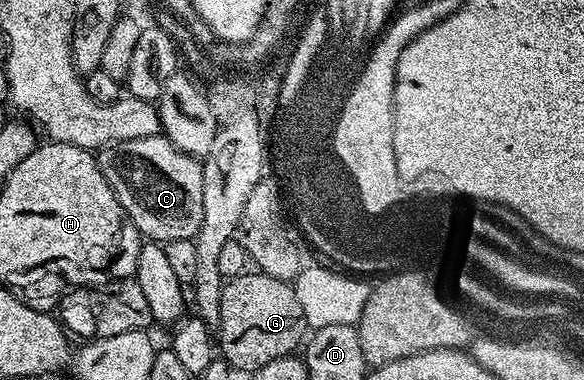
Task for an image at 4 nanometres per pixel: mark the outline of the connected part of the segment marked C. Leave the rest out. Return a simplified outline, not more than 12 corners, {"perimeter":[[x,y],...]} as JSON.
{"perimeter":[[166,136],[97,160],[148,242],[202,225],[203,166]]}

